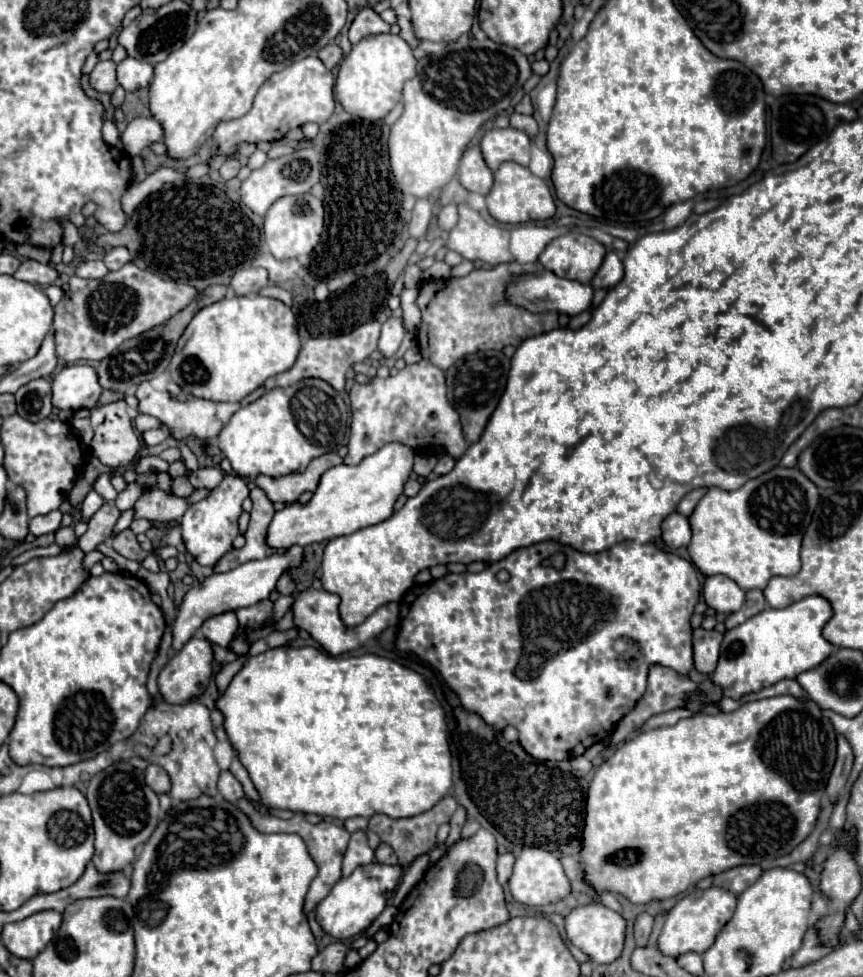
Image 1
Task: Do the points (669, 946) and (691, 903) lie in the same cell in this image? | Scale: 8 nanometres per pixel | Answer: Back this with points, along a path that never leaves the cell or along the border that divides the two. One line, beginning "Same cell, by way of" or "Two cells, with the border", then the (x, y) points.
Same cell, by way of (668, 930)

